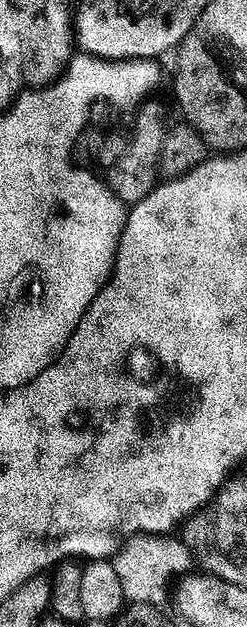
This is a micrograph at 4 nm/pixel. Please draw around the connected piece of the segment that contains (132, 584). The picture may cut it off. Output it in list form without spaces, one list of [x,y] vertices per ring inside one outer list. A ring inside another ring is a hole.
[[[138,534],[135,538],[129,538],[118,549],[112,561],[116,568],[116,577],[124,587],[124,596],[127,603],[143,602],[161,607],[166,593],[170,590],[170,581],[177,574],[191,573],[192,555],[190,549],[183,541],[172,540],[170,536],[157,536],[155,534]]]

